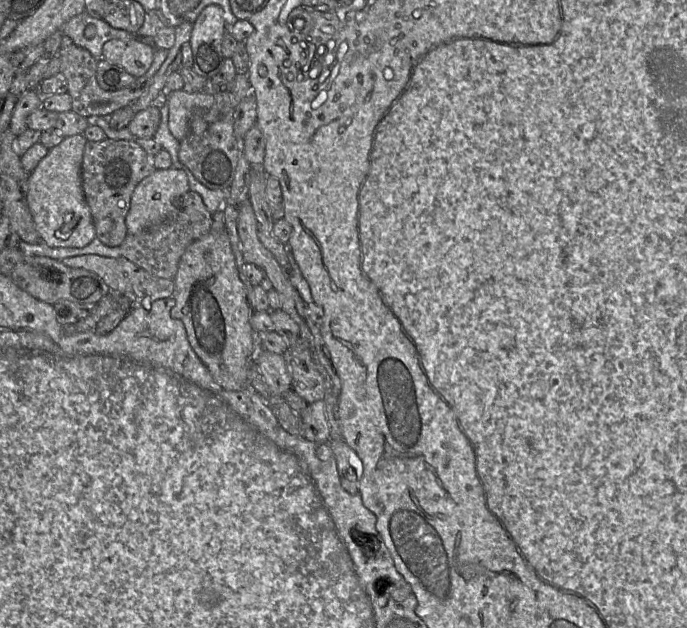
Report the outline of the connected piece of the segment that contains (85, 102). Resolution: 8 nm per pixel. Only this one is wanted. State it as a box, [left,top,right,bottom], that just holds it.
[58,44,153,118]

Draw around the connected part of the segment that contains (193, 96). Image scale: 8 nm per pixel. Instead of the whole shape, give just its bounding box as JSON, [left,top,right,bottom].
[167,90,214,141]

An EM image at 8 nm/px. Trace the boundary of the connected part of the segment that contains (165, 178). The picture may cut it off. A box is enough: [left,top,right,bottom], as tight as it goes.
[125,168,190,234]

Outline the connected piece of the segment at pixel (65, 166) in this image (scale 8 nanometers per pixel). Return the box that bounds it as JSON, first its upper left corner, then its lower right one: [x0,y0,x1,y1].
[28,134,96,248]

